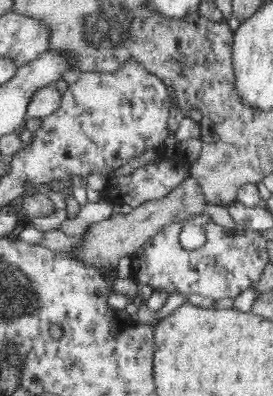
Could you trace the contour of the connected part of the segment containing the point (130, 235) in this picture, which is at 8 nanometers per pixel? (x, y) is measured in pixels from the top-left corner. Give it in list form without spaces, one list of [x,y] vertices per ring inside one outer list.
[[[188,175],[177,184],[167,195],[140,203],[129,213],[113,213],[105,219],[91,222],[87,229],[75,238],[75,245],[69,251],[63,251],[69,259],[80,261],[91,269],[97,269],[101,274],[107,269],[116,269],[119,261],[133,254],[145,245],[146,241],[165,226],[182,222],[205,211],[208,201],[202,192],[199,182]]]

